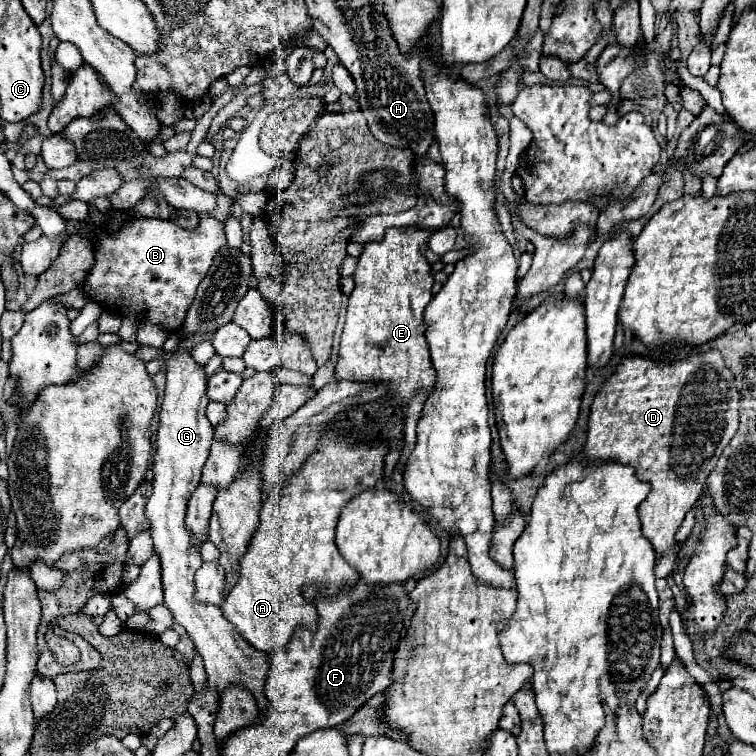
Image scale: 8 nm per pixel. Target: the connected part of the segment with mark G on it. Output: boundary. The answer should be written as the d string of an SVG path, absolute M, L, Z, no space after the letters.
M181 352L167 362L167 386L159 414L157 452L153 456L153 494L145 506L145 516L151 524L149 534L153 538L153 550L161 562L161 580L165 590L165 606L171 610L175 622L179 622L193 640L207 670L207 686L219 696L229 686L243 686L249 690L261 710L267 710L265 680L269 676L269 654L253 650L239 632L223 618L217 606L197 606L193 602L193 574L201 568L203 558L195 544L193 532L185 526L185 510L193 490L199 486L201 468L209 454L209 442L213 440L213 426L207 420L207 378L203 366L195 364L191 354Z

